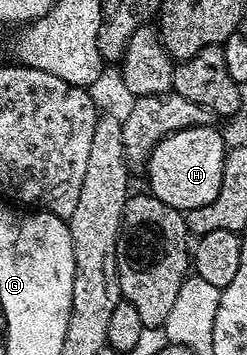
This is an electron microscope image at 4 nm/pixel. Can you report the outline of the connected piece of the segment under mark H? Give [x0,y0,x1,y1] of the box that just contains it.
[148,125,226,211]

